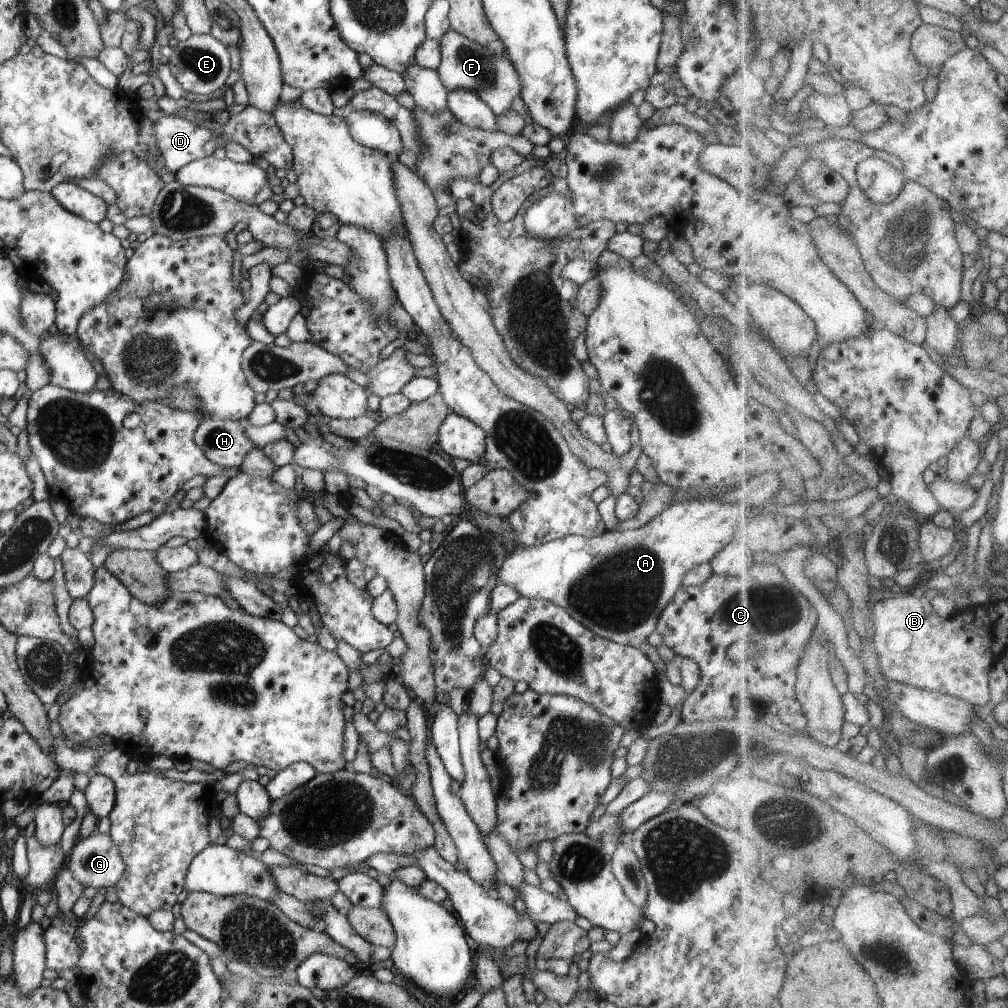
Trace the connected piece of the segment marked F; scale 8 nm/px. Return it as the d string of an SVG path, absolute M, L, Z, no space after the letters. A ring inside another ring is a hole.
M451 28L441 36L439 41L441 61L437 71L443 85L448 90L459 88L473 90L496 115L508 112L512 101L519 95L521 84L518 73L506 54L495 55L492 49L471 41Z

